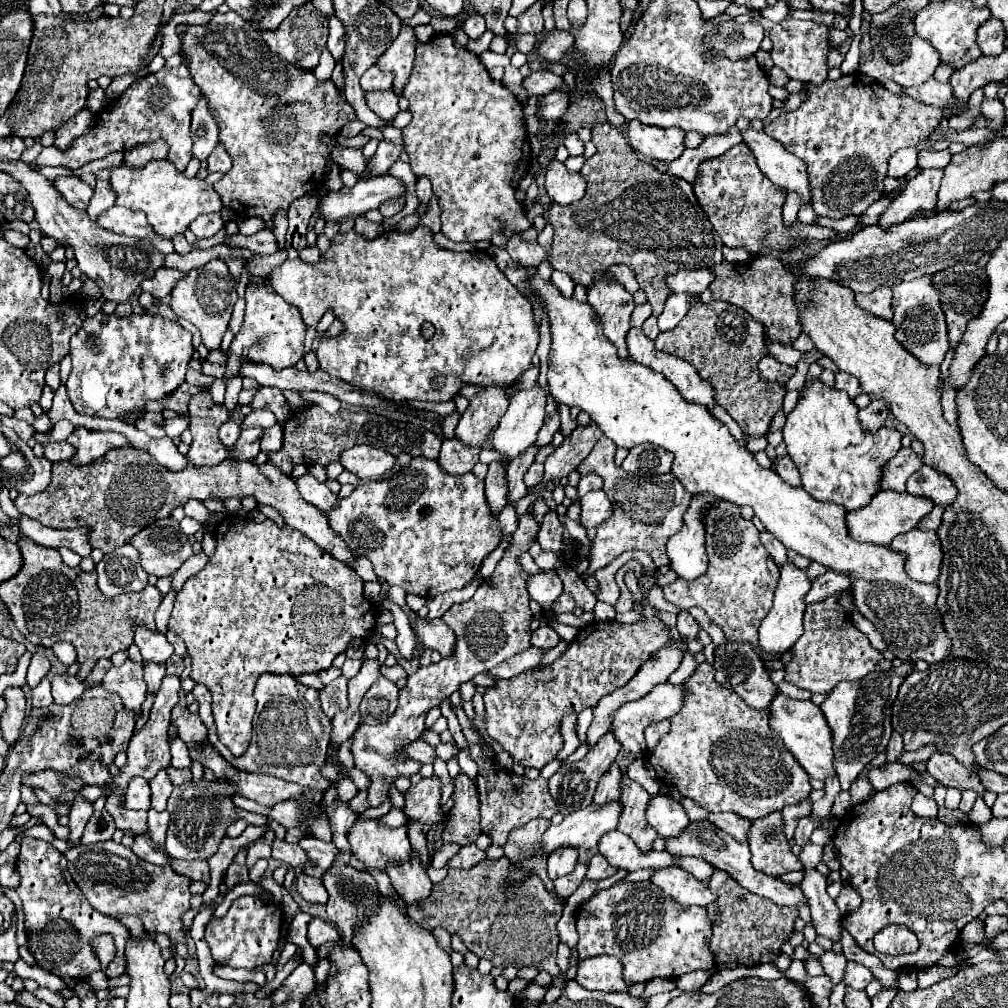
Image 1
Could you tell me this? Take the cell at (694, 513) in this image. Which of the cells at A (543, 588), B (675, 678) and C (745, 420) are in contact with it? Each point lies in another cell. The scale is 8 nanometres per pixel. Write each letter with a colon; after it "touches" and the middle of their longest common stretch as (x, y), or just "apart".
A: apart
B: apart
C: apart

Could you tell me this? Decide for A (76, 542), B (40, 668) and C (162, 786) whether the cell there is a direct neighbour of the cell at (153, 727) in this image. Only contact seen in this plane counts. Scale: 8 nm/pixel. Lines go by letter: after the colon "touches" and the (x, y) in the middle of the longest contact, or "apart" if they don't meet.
A: apart
B: apart
C: touches (156, 773)

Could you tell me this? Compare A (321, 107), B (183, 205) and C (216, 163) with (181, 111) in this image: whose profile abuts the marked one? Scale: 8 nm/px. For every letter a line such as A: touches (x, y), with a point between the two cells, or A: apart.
A: touches (192, 79)
B: touches (174, 165)
C: apart

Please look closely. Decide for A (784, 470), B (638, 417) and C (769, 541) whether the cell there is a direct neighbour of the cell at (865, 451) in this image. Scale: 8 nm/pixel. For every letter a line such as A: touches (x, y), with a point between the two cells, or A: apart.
A: touches (797, 468)
B: touches (821, 500)
C: apart

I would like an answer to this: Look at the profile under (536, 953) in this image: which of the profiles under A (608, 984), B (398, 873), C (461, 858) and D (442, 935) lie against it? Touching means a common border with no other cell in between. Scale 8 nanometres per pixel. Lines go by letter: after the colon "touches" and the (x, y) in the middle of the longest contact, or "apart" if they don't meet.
A: apart
B: touches (422, 899)
C: touches (467, 868)
D: touches (443, 929)

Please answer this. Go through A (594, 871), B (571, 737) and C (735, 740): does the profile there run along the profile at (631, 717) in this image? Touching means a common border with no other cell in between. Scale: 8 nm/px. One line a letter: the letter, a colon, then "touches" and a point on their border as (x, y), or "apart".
A: apart
B: apart
C: touches (682, 703)

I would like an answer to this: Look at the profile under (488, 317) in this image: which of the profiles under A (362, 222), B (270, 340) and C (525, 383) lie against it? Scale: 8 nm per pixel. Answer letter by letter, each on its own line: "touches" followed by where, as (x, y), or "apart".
A: touches (365, 237)
B: touches (288, 302)
C: touches (522, 373)

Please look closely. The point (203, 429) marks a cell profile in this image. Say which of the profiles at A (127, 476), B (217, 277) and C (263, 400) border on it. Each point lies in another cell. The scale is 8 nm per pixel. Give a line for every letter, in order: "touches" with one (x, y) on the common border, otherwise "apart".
A: touches (208, 465)
B: apart
C: apart

